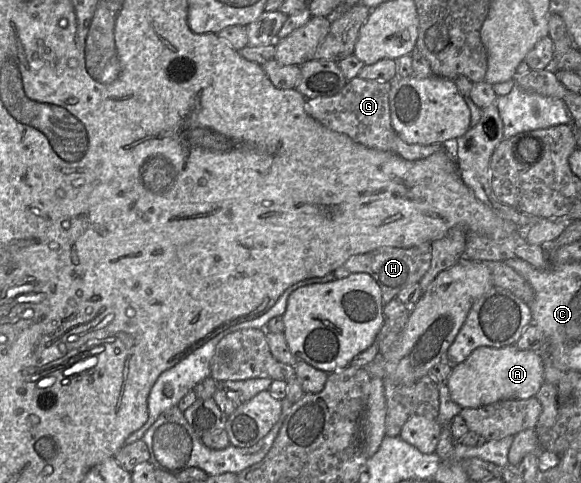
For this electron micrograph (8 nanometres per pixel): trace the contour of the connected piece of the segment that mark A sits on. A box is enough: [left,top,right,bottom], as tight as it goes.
[445,344,544,408]

